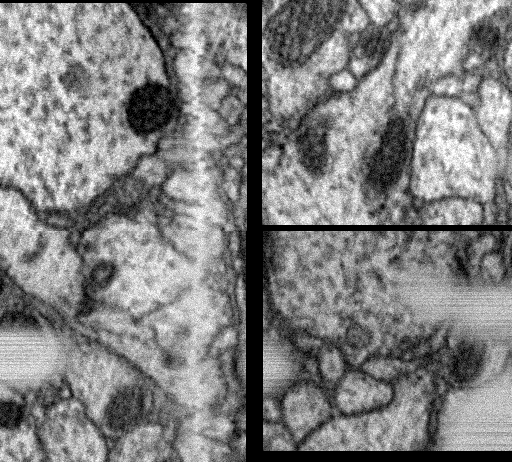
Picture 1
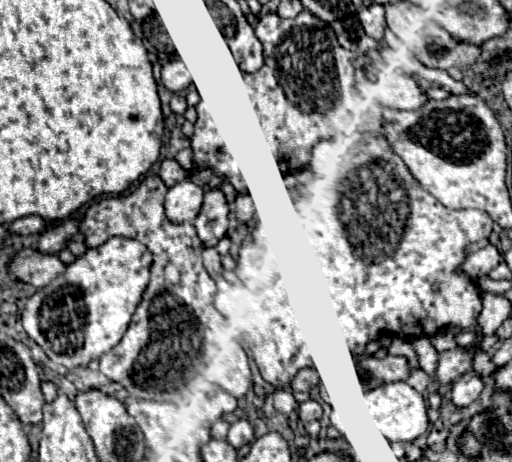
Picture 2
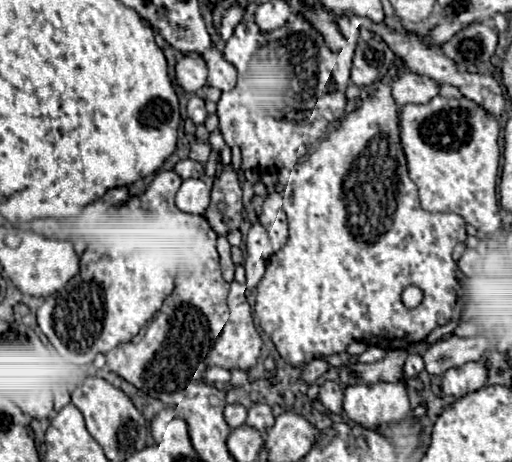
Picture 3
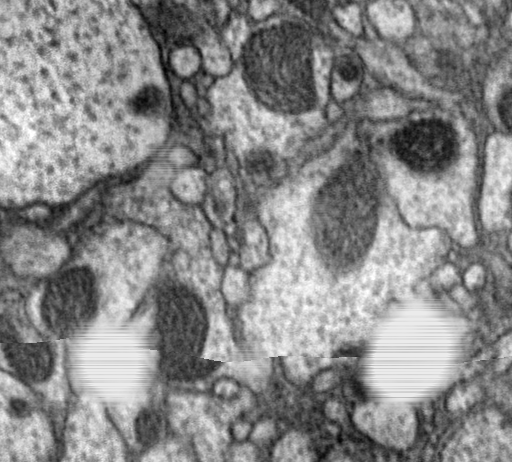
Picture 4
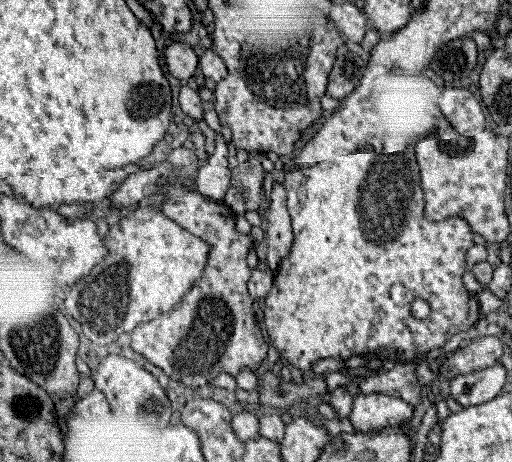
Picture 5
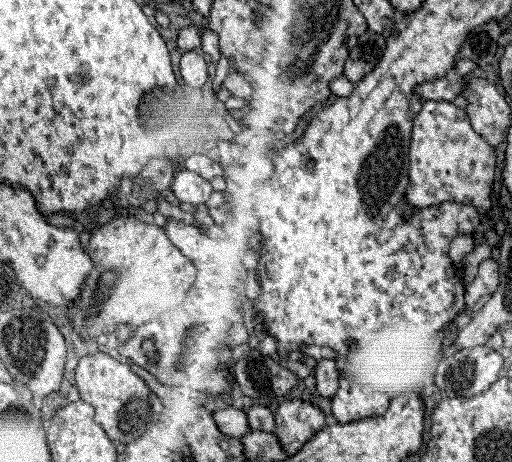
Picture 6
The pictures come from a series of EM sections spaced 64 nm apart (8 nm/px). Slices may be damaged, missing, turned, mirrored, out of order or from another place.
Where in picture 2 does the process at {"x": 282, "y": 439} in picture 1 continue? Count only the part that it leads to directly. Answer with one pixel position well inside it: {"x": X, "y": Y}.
{"x": 222, "y": 459}

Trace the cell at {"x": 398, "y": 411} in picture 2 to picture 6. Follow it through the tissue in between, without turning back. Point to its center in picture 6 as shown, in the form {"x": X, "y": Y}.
{"x": 355, "y": 401}

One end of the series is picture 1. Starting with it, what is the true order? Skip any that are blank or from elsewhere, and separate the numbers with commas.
1, 6, 5, 3, 4, 2

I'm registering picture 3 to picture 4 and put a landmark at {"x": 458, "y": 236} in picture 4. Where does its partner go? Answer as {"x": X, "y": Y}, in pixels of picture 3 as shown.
{"x": 479, "y": 221}

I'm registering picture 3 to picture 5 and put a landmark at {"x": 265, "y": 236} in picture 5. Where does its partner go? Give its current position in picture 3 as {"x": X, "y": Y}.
{"x": 242, "y": 252}

